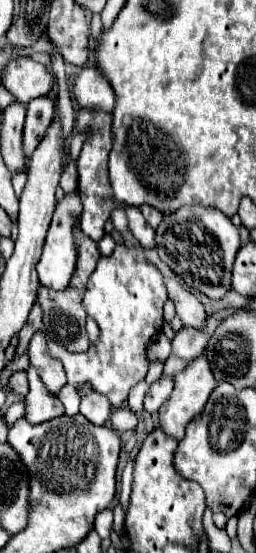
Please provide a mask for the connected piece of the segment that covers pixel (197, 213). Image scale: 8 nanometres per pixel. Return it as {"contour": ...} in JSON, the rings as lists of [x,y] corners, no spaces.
{"contour":[[[184,206],[176,214],[166,214],[156,230],[156,248],[162,262],[166,262],[188,286],[202,290],[204,284],[224,286],[230,290],[230,274],[234,266],[234,254],[240,248],[240,232],[220,210],[208,210],[204,206]]]}

